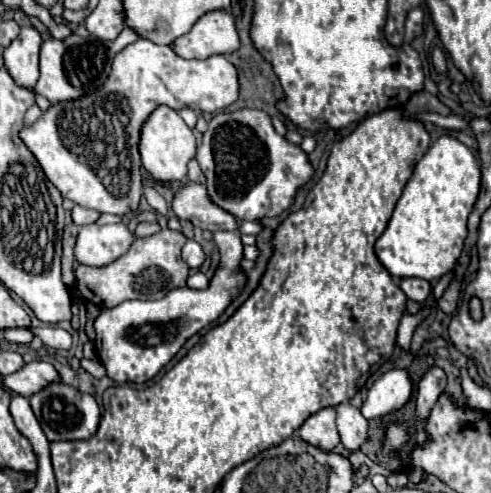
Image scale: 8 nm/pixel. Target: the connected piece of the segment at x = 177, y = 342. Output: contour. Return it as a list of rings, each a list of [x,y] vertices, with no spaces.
[[[215,232],[213,240],[221,252],[221,264],[215,272],[207,290],[177,288],[171,290],[161,300],[127,300],[117,304],[117,308],[101,308],[99,316],[93,322],[95,328],[95,350],[107,368],[107,376],[117,384],[125,382],[147,382],[151,380],[171,358],[173,354],[191,338],[195,332],[213,322],[229,302],[243,290],[245,276],[239,268],[243,260],[241,234],[233,232]]]

